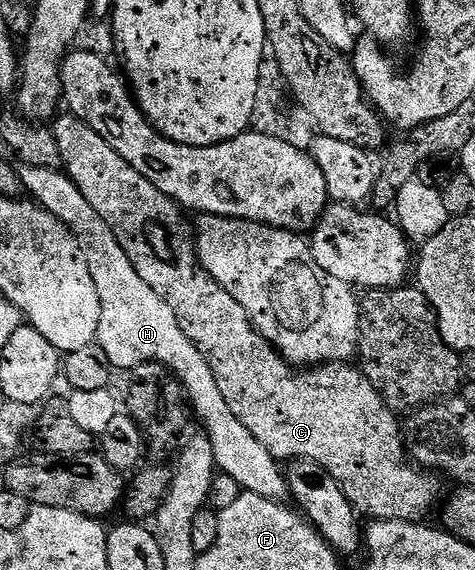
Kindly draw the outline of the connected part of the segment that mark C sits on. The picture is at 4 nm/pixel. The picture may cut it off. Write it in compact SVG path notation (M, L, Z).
M60 114L53 121L53 131L57 138L59 160L67 176L77 186L77 190L81 190L81 194L85 194L89 206L93 206L93 210L97 210L97 214L101 214L105 226L109 226L109 230L113 230L117 242L121 242L121 246L129 254L137 274L141 274L141 278L145 278L147 285L163 299L169 306L169 310L173 310L173 314L177 314L177 322L181 326L181 330L185 330L188 338L198 346L204 358L211 363L213 378L217 378L217 386L221 386L221 394L225 394L225 402L229 402L229 410L233 410L233 414L237 414L237 418L249 430L249 434L253 434L253 438L257 438L257 442L261 442L261 446L265 446L265 450L269 450L269 454L273 454L276 460L280 462L312 460L321 466L325 466L325 470L329 470L329 474L333 474L333 478L337 478L341 490L345 490L345 498L349 498L349 502L355 507L355 511L359 513L360 517L370 518L371 520L426 521L428 519L427 515L434 510L435 503L437 503L436 508L440 503L439 495L443 492L442 482L444 483L444 481L438 475L428 474L426 471L420 470L409 459L409 453L405 447L405 432L401 427L400 417L395 409L390 408L384 402L379 391L373 386L373 382L369 382L369 378L363 373L362 367L351 362L336 362L334 364L321 364L312 367L310 370L304 370L302 367L287 363L275 347L255 328L255 324L241 306L241 302L237 302L237 298L233 298L233 294L229 294L229 290L221 287L203 268L203 263L199 260L199 250L195 247L193 228L192 225L191 228L187 225L186 218L188 219L188 217L185 215L184 209L180 208L175 201L165 194L161 194L161 190L157 190L157 186L153 186L153 182L149 182L149 178L141 178L141 174L137 174L137 170L133 170L133 166L129 166L129 162L125 162L125 158L121 158L121 154L117 154L117 150L113 150L113 146L109 146L109 142L105 142L105 138L101 138L101 134L97 134L97 130L93 130L85 121L78 120L76 116L70 114Z

